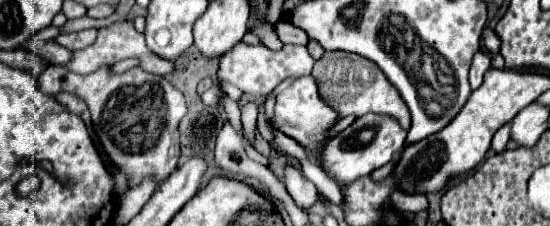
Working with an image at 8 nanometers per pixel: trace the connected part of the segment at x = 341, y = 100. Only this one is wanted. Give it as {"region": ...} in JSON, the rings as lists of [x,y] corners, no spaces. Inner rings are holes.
{"region":[[[326,51],[320,61],[314,63],[312,75],[316,77],[318,89],[322,99],[334,107],[340,117],[346,115],[364,115],[364,113],[386,113],[400,121],[404,129],[410,127],[410,111],[400,97],[398,89],[386,79],[386,75],[380,71],[380,67],[366,57],[354,55],[354,53],[342,53],[342,51]]]}

